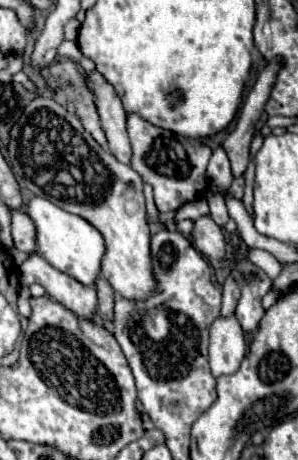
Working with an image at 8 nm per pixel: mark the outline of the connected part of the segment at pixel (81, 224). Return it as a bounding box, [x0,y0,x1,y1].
[27,194,105,286]

